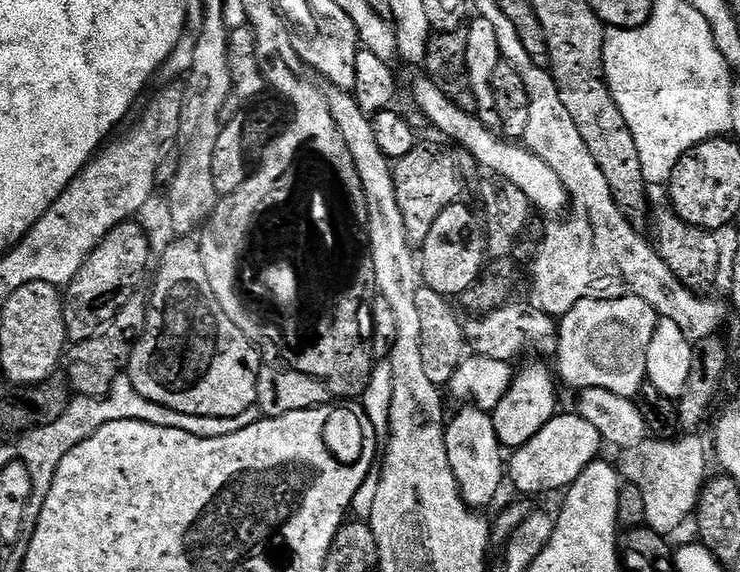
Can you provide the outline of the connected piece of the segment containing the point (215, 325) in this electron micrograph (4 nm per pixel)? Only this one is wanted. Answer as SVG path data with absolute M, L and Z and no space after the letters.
M176 238L173 241L160 256L156 285L150 295L148 323L144 326L143 336L132 349L126 375L142 398L158 406L178 410L178 414L222 418L242 414L242 410L256 407L258 374L262 367L260 349L249 336L238 330L238 326L234 326L234 322L230 322L230 318L226 318L222 306L218 306L214 290L210 290L210 278L206 278L199 243L192 238Z

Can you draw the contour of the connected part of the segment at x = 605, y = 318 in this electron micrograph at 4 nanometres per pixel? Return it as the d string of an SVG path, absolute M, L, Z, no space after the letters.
M623 295L613 296L611 300L583 300L578 302L578 306L574 306L574 310L570 310L564 316L559 317L558 320L558 335L560 342L556 347L556 354L554 357L555 363L560 363L560 374L558 376L561 380L564 379L570 387L575 390L583 390L585 388L597 388L598 390L610 390L610 394L618 394L619 396L626 396L629 398L639 397L640 387L645 387L648 379L648 371L646 370L646 354L650 350L650 338L654 338L654 330L656 329L656 321L658 314L654 311L646 301L637 296Z

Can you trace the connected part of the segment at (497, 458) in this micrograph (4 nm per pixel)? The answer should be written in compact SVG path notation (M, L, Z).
M464 406L456 417L447 421L444 429L444 441L446 442L446 458L450 462L450 470L454 470L454 478L460 487L460 497L473 510L484 510L487 504L496 500L500 487L506 484L506 452L501 447L498 436L494 430L494 422L491 415L483 412L475 406Z

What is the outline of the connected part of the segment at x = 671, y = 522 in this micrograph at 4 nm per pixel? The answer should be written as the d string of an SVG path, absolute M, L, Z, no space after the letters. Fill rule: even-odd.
M686 434L682 440L676 442L662 442L649 438L638 443L637 446L628 447L619 451L617 470L623 481L632 484L642 493L646 501L646 510L649 513L648 526L655 530L662 537L670 536L676 531L680 524L693 515L702 487L705 485L708 473L706 474L706 450L707 443L698 437L698 434Z

